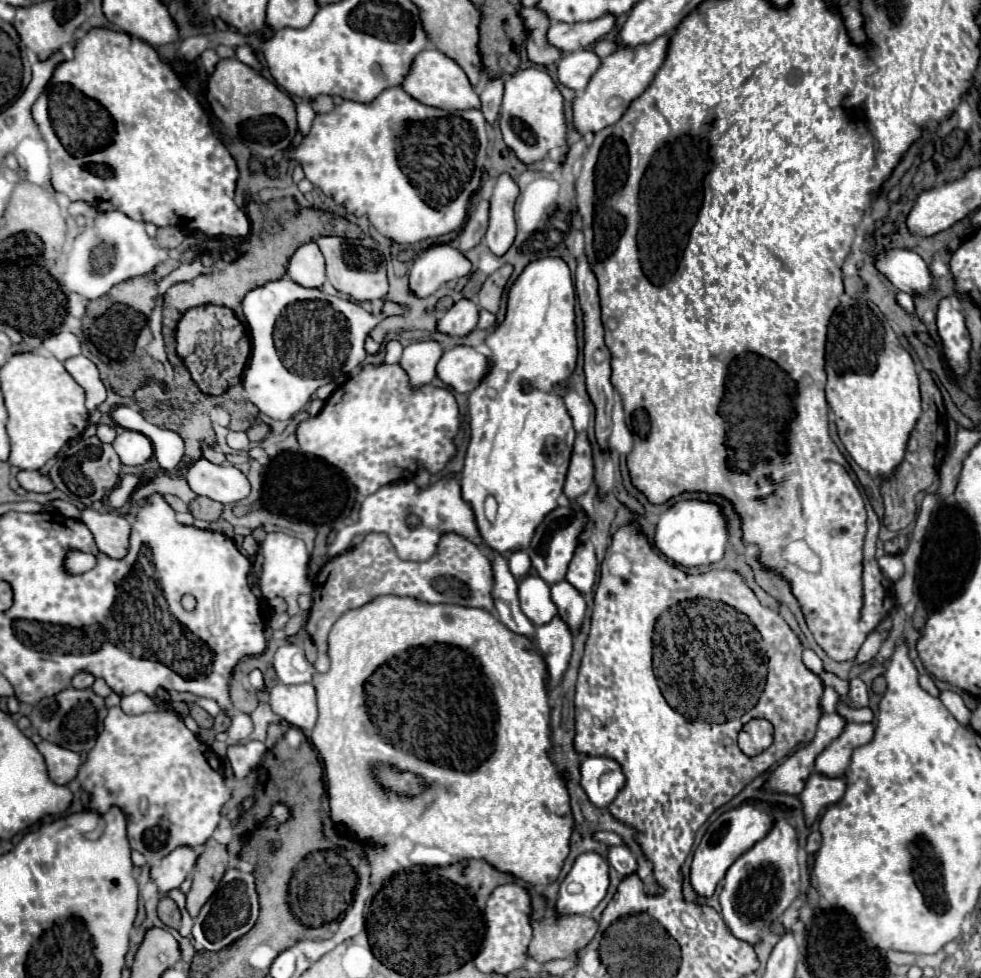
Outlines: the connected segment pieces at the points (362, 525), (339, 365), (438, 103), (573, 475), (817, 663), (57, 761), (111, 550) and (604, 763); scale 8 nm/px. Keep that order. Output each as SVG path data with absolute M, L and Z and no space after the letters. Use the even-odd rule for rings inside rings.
M447 476L429 488L419 488L413 484L413 480L401 480L401 482L393 482L393 484L379 488L375 494L371 494L363 500L361 512L359 512L359 522L353 528L355 528L355 534L369 534L369 532L387 534L389 540L393 542L399 558L415 560L415 562L429 560L435 554L437 542L443 532L457 532L457 534L469 538L471 542L481 544L481 536L475 526L473 510L461 498L459 482L453 476ZM409 514L417 514L421 518L421 526L409 528L405 524L405 518Z
M287 276L251 290L243 298L243 314L251 336L251 356L243 370L241 384L247 398L273 420L291 420L303 410L319 386L333 382L341 374L353 374L367 356L365 338L381 320L353 300L329 296L317 288L303 288Z
M429 46L425 48L413 62L411 72L407 74L403 88L407 94L411 94L415 100L427 104L427 106L435 106L441 110L469 110L469 108L481 108L479 96L475 94L467 74L463 72L463 68L447 58L443 52L439 52L437 48Z
M577 434L569 470L567 470L567 478L565 478L565 486L563 486L563 494L569 500L575 500L581 494L585 494L591 488L591 484L593 484L591 444L585 434Z
M805 650L803 652L803 662L805 662L805 666L811 672L815 672L815 674L821 674L823 672L823 662L821 662L821 658L813 650Z
M41 742L37 748L45 756L45 762L49 768L49 778L55 784L69 786L77 778L77 770L81 766L79 754L75 754L71 750L63 750L61 746L55 746L51 742Z
M88 507L81 512L81 521L93 532L101 552L111 558L123 558L127 554L131 534L129 520L109 512L95 512Z
M587 756L581 760L581 786L593 806L605 808L625 786L625 776L615 760Z

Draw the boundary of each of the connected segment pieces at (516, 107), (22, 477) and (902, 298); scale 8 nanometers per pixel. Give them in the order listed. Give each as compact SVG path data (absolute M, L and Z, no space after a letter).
M537 68L517 70L505 82L505 94L499 114L499 126L503 142L523 164L533 164L539 160L553 160L565 164L569 144L567 144L567 124L565 124L565 106L563 96L553 82L553 78Z
M21 470L17 474L17 482L27 492L53 492L55 484L47 474L41 474L39 470Z
M895 290L895 298L897 298L897 304L909 314L913 316L915 314L915 306L913 306L913 298L907 294L907 292L901 292L901 290Z

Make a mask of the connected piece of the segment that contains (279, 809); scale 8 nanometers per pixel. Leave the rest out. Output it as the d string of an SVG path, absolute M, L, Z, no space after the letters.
M277 804L277 806L273 808L273 812L271 812L271 816L265 820L265 824L277 824L277 822L285 822L287 818L289 818L289 810L287 810L287 806Z

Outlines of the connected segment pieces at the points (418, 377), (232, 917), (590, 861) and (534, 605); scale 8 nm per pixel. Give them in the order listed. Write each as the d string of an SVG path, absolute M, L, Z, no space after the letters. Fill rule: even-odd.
M421 340L413 342L403 350L401 366L409 374L411 386L429 384L435 378L435 366L443 356L443 344L437 340Z
M227 868L217 890L205 902L199 916L195 918L193 932L191 932L193 942L209 952L225 950L227 946L237 942L241 934L247 934L255 926L257 916L259 916L259 898L257 898L253 874L245 874L239 868Z
M585 852L575 862L571 872L559 886L559 896L555 900L555 916L571 916L571 914L589 914L605 896L609 886L609 864L605 854ZM567 884L581 884L581 892L569 894Z
M527 576L519 584L519 602L523 614L535 624L547 624L557 614L557 606L551 600L549 584L545 584L539 576Z

